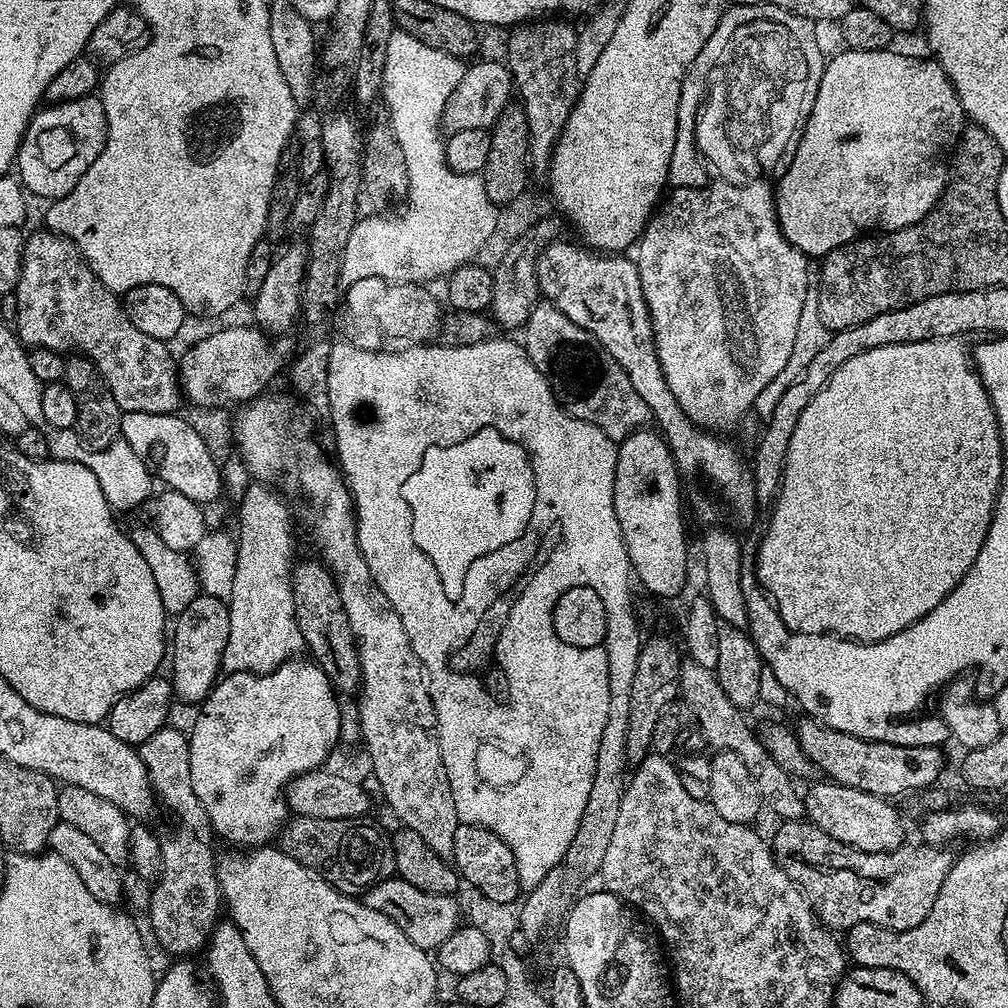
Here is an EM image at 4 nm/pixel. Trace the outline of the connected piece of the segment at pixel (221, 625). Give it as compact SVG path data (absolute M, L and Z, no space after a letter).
M199 594L186 610L175 617L176 629L170 632L170 679L177 701L199 705L215 688L222 672L226 642L230 638L232 619L228 610L229 605L225 601Z

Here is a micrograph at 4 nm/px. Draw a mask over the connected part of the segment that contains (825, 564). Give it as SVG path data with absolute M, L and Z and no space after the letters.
M937 338L919 340L913 344L891 344L878 346L878 350L866 350L850 362L842 362L838 370L826 382L810 406L802 410L798 426L794 426L792 441L784 459L784 471L780 484L780 497L776 500L776 509L770 513L769 531L765 534L758 554L758 578L776 605L782 622L792 632L802 634L831 634L843 636L845 640L860 640L863 644L873 644L876 640L885 640L898 630L906 630L918 618L930 614L946 594L949 588L848 588L848 584L952 584L956 586L964 577L981 550L988 527L992 521L992 512L996 508L996 495L1000 492L1002 470L1006 467L1006 454L1000 441L1000 427L996 421L996 411L980 381L973 357L960 345L956 338Z

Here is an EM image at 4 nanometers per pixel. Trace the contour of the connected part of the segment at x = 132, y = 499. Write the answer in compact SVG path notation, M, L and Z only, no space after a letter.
M48 428L46 446L51 459L78 462L86 466L86 470L90 470L90 474L98 478L98 486L102 486L102 494L106 502L117 513L128 512L139 504L149 503L153 495L154 477L142 462L142 458L138 458L138 454L130 450L124 439L115 440L108 448L91 448L75 428Z

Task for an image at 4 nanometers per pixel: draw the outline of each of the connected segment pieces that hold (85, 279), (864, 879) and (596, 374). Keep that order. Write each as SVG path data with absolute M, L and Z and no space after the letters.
M41 230L31 237L30 235L24 242L24 253L21 255L21 272L17 280L14 291L14 299L16 298L16 324L14 320L14 331L20 338L21 344L32 348L49 348L52 352L64 352L63 354L76 353L87 359L88 363L94 365L98 370L98 374L104 380L104 385L108 387L108 392L114 394L114 402L118 402L121 413L126 412L145 412L146 414L176 414L181 411L182 393L180 390L180 378L178 375L178 364L168 353L169 345L158 338L150 338L150 334L142 334L142 330L138 330L138 326L134 326L134 322L130 322L130 318L124 312L124 306L121 297L117 293L110 291L88 264L87 260L80 255L80 249L76 247L72 241L64 236L58 236L54 232Z
M807 818L786 820L779 826L781 828L770 838L772 856L775 858L776 864L801 888L804 895L807 896L809 902L812 904L812 911L816 913L816 919L832 930L837 930L836 928L847 930L856 924L876 924L880 928L890 929L891 932L901 932L902 930L910 930L914 926L918 926L930 914L930 910L938 898L938 890L942 890L942 882L946 882L946 874L952 869L953 853L948 853L949 849L944 846L933 846L923 842L917 842L917 844L908 842L905 843L904 847L893 852L863 852L857 848L846 846L846 842L838 842L838 838L830 838L830 834L826 834L826 830L818 830L818 826L814 826L812 821Z
M537 302L523 324L522 333L522 343L530 362L534 362L536 369L548 379L548 385L556 393L557 400L571 416L598 426L602 434L617 442L625 440L632 432L641 431L647 425L644 423L652 420L651 410L646 406L646 402L642 402L638 390L634 390L630 378L626 378L626 370L622 370L622 366L614 362L612 355L590 333L582 330L582 326L570 322L570 318L562 314L562 310L547 302Z

